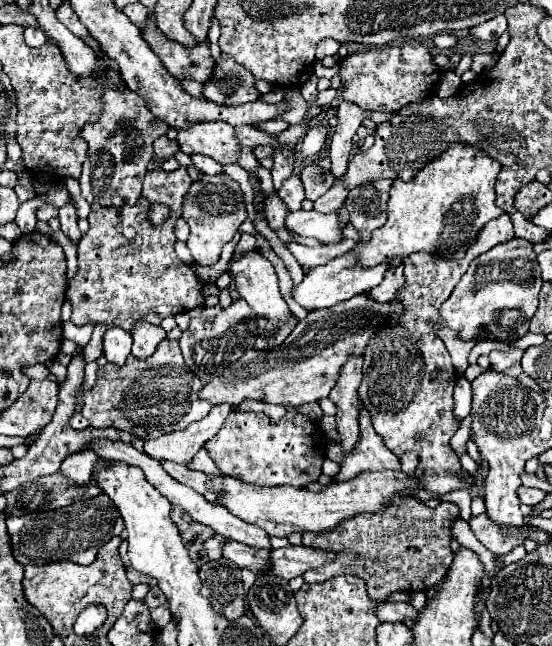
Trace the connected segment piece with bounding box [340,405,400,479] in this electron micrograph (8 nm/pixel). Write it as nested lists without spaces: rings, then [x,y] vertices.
[[[360,405],[360,443],[356,443],[356,451],[346,457],[346,463],[340,467],[346,473],[346,479],[356,477],[362,471],[382,471],[382,469],[400,469],[398,457],[388,451],[380,439],[380,435],[372,429],[372,421],[364,405]]]

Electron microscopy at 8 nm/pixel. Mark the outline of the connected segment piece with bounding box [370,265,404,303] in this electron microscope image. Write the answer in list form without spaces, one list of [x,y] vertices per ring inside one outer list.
[[[402,265],[400,267],[392,267],[388,273],[386,273],[386,277],[384,277],[384,281],[380,283],[380,285],[376,285],[372,291],[370,291],[370,295],[376,299],[376,301],[388,301],[388,299],[392,299],[396,293],[398,293],[398,289],[404,285],[404,275],[402,275]]]

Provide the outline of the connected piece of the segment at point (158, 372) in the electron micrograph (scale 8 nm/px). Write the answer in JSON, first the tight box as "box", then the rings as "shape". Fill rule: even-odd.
{"box":[82,339,212,439],"shape":[[[164,339],[148,359],[136,359],[130,355],[122,367],[114,363],[100,367],[94,389],[84,393],[82,415],[94,429],[114,427],[130,431],[140,439],[156,439],[164,433],[184,429],[208,415],[212,405],[198,397],[200,387],[202,381],[188,371],[178,341]]]}

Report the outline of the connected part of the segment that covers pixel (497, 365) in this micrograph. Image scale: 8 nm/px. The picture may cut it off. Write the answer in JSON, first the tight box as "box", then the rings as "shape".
{"box":[490,349,524,373],"shape":[[[510,349],[510,351],[492,351],[492,353],[490,353],[490,365],[492,365],[492,369],[494,369],[494,371],[504,373],[506,369],[520,365],[522,353],[524,353],[522,349]]]}

